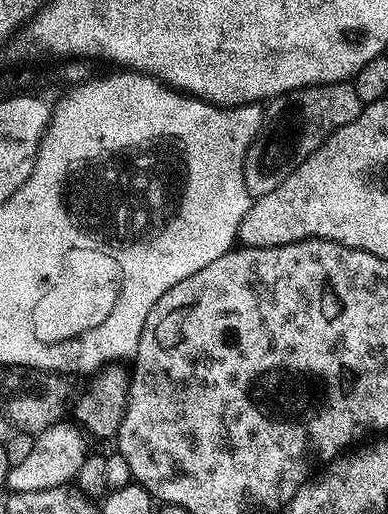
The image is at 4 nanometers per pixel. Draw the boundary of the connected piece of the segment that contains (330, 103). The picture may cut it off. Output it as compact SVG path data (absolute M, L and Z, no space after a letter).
M349 81L311 86L308 92L305 89L292 90L289 94L279 94L277 98L273 99L269 103L268 114L269 117L271 114L274 119L271 122L269 119L263 130L255 136L244 160L244 184L248 188L251 199L272 192L272 188L276 188L276 184L280 184L295 168L304 164L304 160L309 154L316 152L316 148L320 148L320 144L332 131L344 128L344 124L352 124L356 120L356 116L360 116L363 105L360 96L356 96L354 87Z

